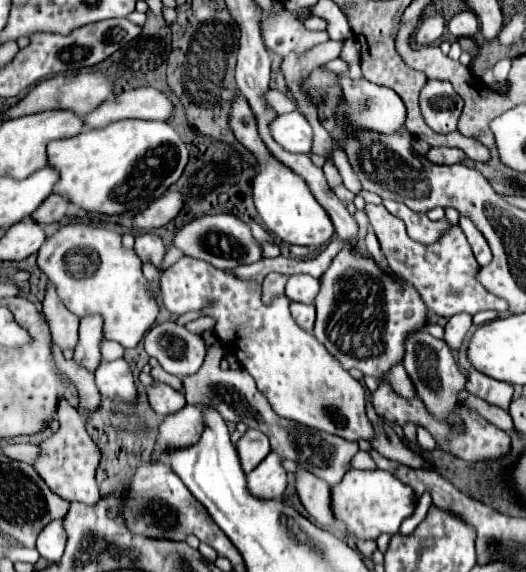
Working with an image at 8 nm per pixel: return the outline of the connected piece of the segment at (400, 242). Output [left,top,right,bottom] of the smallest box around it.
[364,205,508,317]

